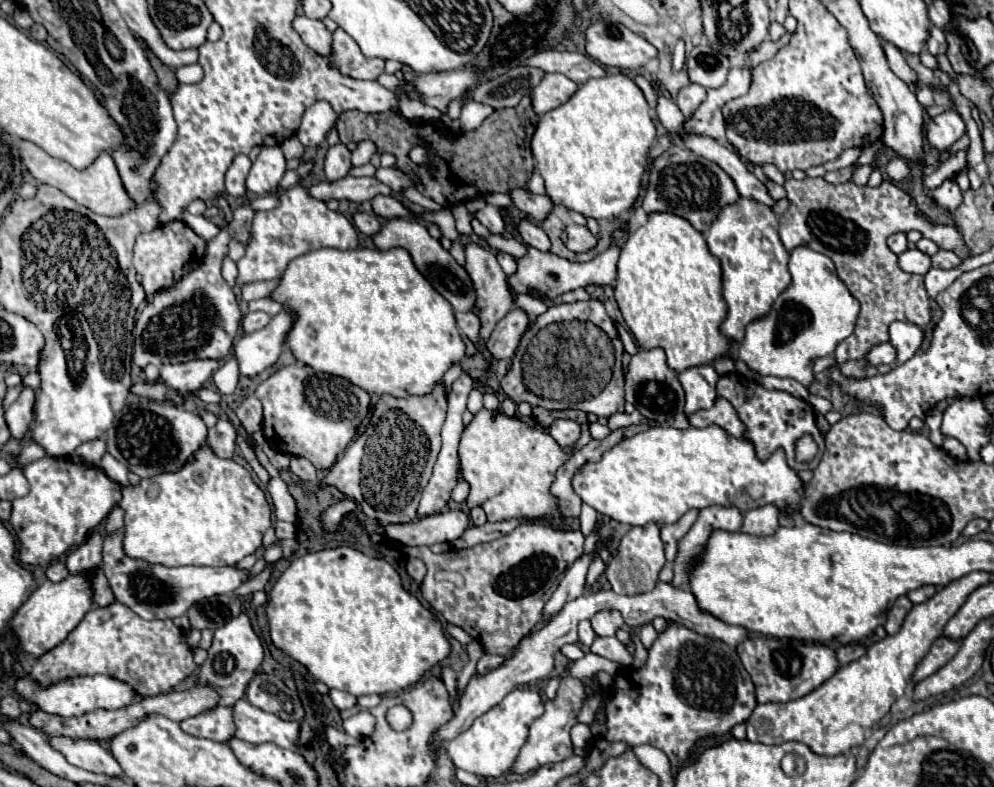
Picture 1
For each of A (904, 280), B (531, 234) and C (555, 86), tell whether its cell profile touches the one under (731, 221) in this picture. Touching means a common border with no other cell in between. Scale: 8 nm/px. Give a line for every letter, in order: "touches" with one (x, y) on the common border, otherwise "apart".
A: touches (780, 236)
B: apart
C: apart

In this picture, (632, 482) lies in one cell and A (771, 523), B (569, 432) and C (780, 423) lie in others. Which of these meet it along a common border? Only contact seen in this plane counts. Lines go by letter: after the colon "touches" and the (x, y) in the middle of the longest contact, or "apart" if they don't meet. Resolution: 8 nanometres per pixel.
A: touches (763, 505)
B: apart
C: touches (770, 455)

